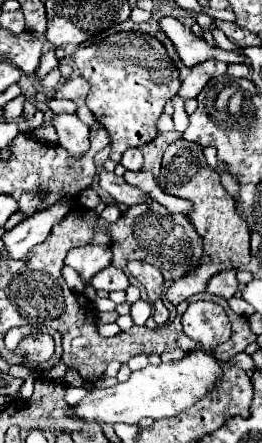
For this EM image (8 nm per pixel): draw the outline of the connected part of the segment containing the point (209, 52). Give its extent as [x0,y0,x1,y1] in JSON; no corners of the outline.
[159,17,243,67]

